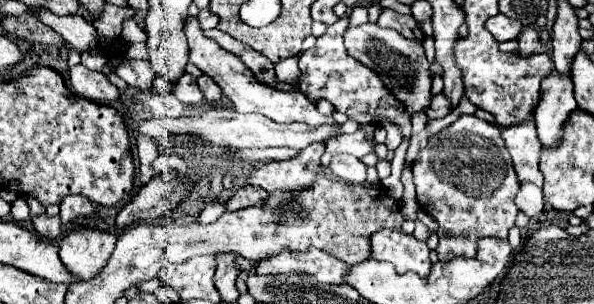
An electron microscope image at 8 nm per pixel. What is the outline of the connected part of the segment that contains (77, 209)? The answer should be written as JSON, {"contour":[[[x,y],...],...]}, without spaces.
{"contour":[[[69,195],[61,201],[61,221],[65,227],[69,227],[79,217],[95,217],[95,207],[89,199],[81,195]]]}

